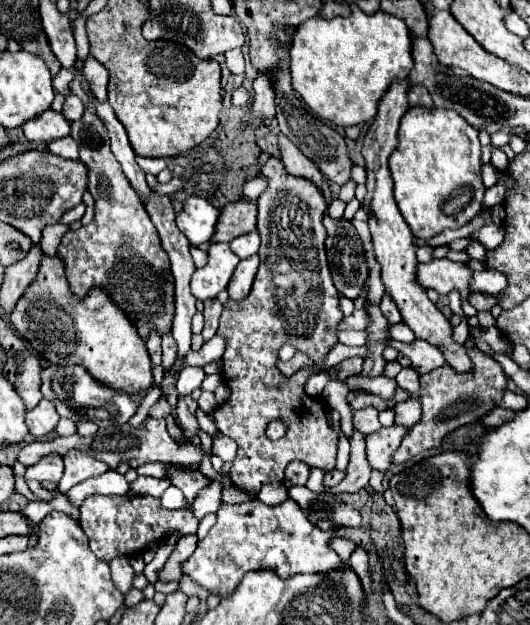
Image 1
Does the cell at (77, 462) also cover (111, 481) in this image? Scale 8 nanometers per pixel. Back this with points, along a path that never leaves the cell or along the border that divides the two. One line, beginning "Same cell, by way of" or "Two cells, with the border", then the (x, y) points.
Two cells, with the border (66, 493), (76, 484), (80, 484), (80, 482), (84, 482), (88, 478), (104, 474), (109, 469)

